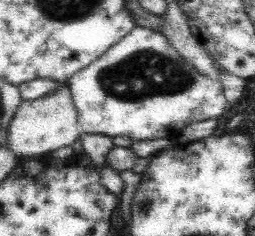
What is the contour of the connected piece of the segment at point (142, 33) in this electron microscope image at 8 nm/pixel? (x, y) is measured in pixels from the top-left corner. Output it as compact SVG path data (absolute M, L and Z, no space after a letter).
M139 25L133 27L133 30L131 30L125 38L117 42L117 44L109 48L109 50L106 50L105 54L102 54L95 62L92 62L89 66L73 74L67 83L71 89L71 94L73 95L73 100L78 110L78 125L81 134L102 134L110 137L125 136L125 138L130 138L135 142L138 140L157 140L158 138L169 139L176 137L180 130L185 128L187 124L201 122L201 120L209 120L210 118L217 118L229 108L228 101L223 95L223 85L221 82L214 81L213 79L209 79L209 77L199 74L199 71L195 70L195 68L179 54L179 51L173 47L173 43L162 33L151 31Z

